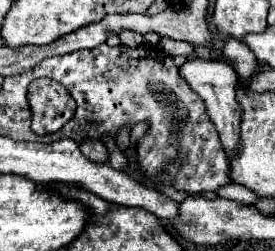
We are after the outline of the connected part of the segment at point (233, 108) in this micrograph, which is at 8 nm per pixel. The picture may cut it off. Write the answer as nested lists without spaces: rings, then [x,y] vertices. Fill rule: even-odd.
[[[189,59],[189,63],[185,63],[181,67],[181,77],[185,77],[187,83],[191,85],[191,89],[195,93],[199,93],[199,97],[205,101],[209,117],[219,131],[219,137],[221,137],[221,143],[223,143],[227,155],[235,153],[239,149],[239,113],[241,113],[241,107],[235,99],[235,87],[237,87],[235,69],[231,69],[231,65],[227,65],[223,61]]]

